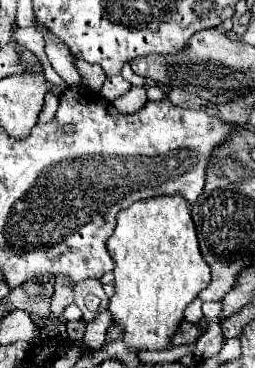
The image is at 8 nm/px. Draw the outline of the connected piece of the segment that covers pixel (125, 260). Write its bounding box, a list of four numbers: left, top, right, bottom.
[107,196,211,350]

